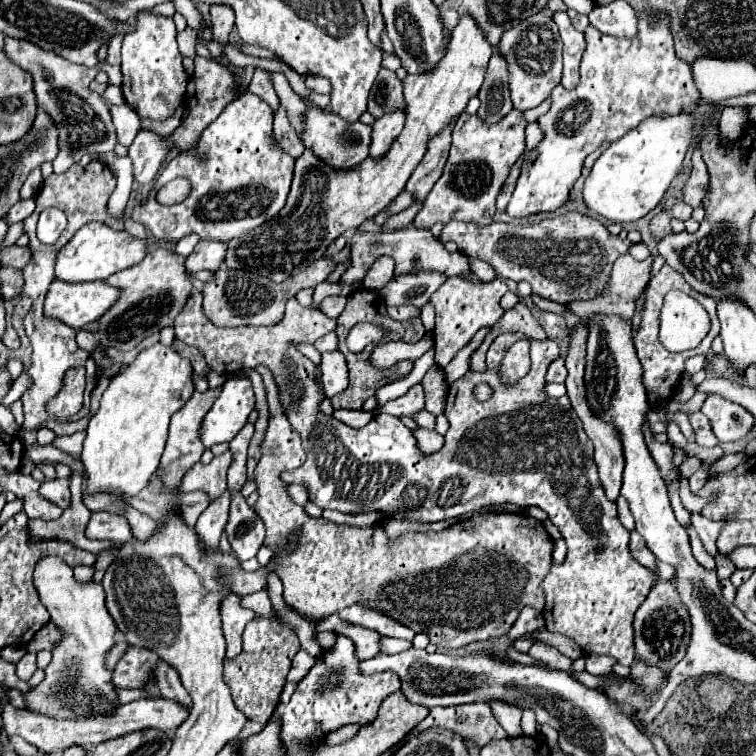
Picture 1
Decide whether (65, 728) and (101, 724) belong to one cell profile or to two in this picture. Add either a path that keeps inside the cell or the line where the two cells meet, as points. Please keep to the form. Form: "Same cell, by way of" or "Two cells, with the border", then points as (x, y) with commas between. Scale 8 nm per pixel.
Same cell, by way of (83, 728)

